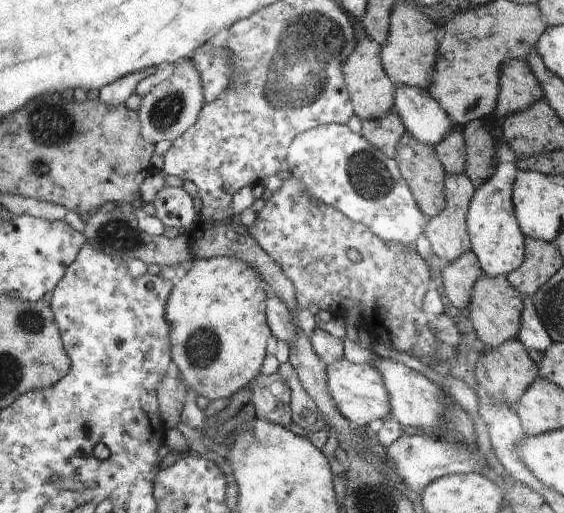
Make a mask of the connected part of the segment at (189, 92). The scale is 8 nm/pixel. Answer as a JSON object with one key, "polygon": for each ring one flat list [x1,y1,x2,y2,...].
{"polygon":[[191,57,176,63,172,74,142,98,142,105,137,111,141,124,141,137,154,145,162,141,174,141,183,135,196,124,200,111,206,104,201,74]]}

